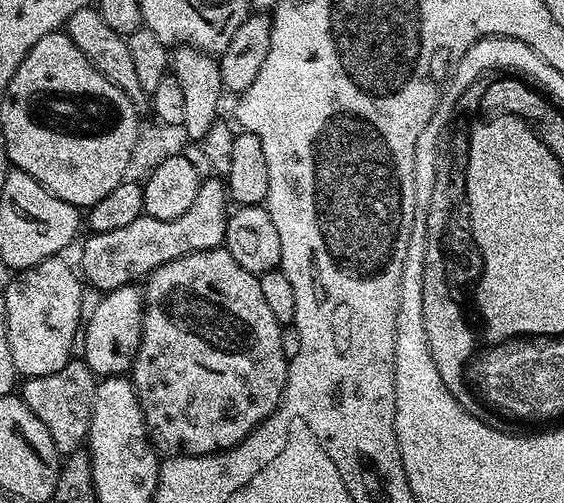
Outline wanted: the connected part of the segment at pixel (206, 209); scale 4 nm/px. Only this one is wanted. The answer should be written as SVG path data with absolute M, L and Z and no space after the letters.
M217 176L206 177L191 208L187 208L187 212L175 220L155 220L142 216L131 220L131 224L124 228L115 228L115 232L90 233L81 250L80 273L92 289L100 292L144 280L163 264L179 260L179 256L218 249L224 243L230 213L231 199L226 183Z

